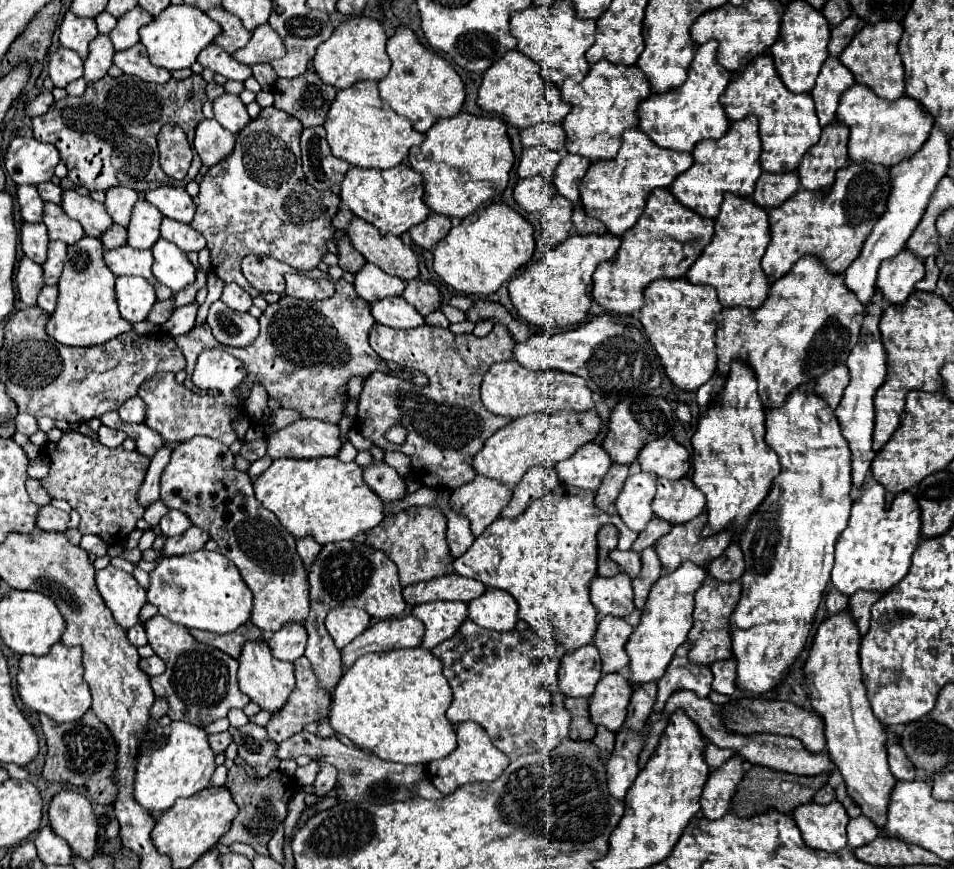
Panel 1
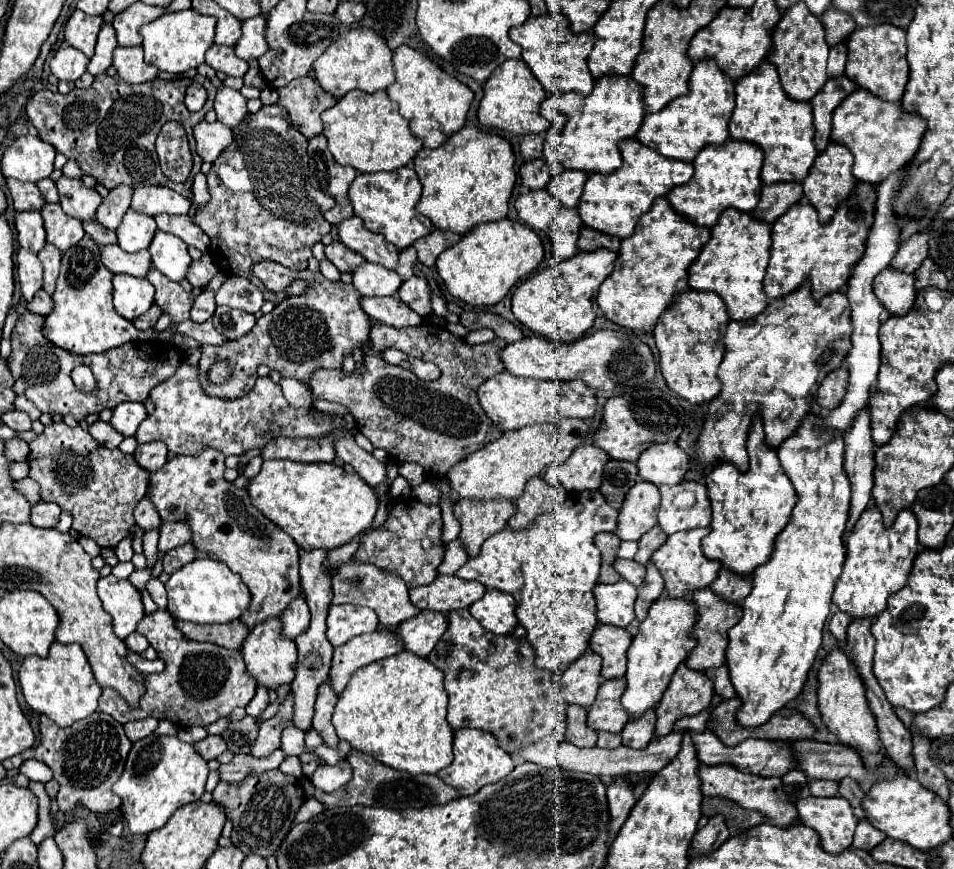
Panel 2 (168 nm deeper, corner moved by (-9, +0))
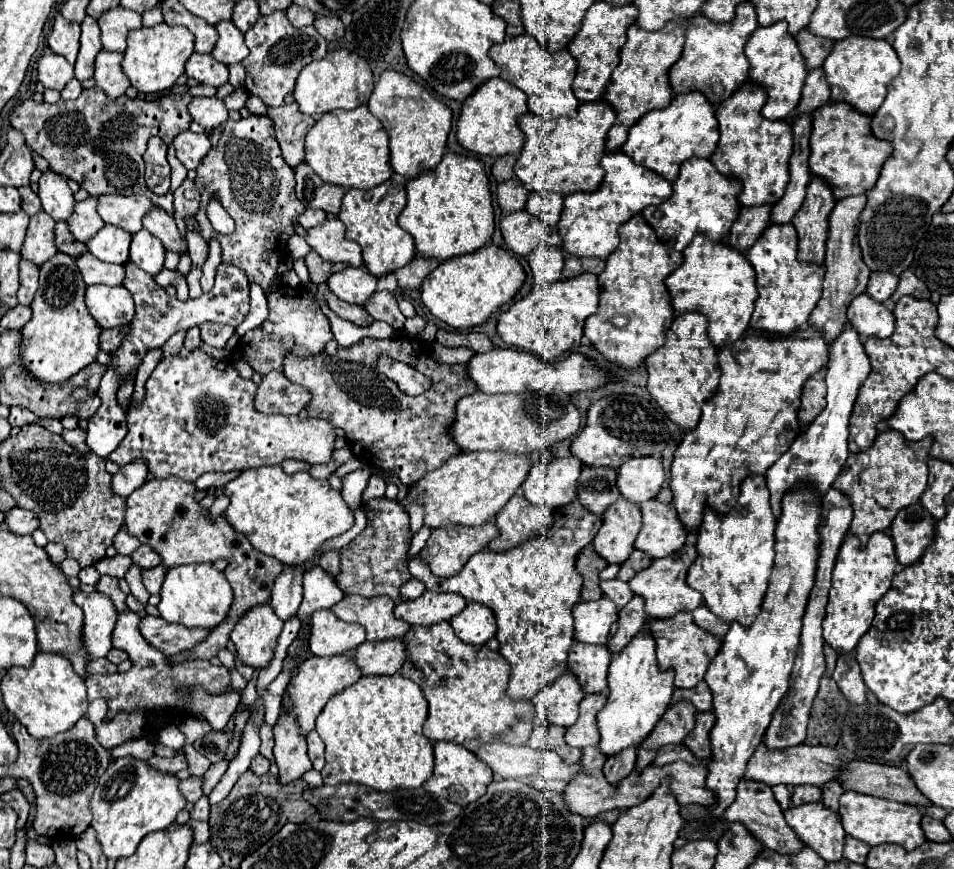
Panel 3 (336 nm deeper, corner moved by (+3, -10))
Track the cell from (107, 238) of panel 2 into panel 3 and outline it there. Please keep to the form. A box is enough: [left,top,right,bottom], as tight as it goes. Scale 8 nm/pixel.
[54,221,86,257]

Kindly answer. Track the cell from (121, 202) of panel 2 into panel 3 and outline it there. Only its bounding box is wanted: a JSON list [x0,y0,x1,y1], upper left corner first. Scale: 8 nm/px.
[68,197,104,241]

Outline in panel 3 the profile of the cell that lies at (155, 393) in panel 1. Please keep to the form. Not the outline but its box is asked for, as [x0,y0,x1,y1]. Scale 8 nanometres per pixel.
[108,349,334,481]

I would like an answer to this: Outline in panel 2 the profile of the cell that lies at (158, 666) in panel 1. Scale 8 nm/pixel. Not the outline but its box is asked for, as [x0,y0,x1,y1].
[128,653,164,673]

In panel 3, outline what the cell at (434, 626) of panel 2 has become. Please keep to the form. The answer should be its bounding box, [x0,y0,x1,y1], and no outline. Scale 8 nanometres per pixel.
[354,639,404,675]

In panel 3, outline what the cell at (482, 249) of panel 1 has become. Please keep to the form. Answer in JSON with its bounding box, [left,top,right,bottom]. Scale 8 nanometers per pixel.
[422,243,524,329]

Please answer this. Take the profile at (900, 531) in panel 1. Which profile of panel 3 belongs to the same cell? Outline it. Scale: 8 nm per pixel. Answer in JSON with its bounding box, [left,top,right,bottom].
[824,533,896,655]

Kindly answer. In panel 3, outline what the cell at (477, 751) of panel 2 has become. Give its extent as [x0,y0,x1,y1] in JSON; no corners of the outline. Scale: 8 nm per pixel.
[424,741,492,807]

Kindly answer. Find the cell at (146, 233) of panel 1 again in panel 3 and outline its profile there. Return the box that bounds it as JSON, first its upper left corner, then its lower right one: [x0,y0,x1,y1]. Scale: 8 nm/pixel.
[86,225,132,263]

